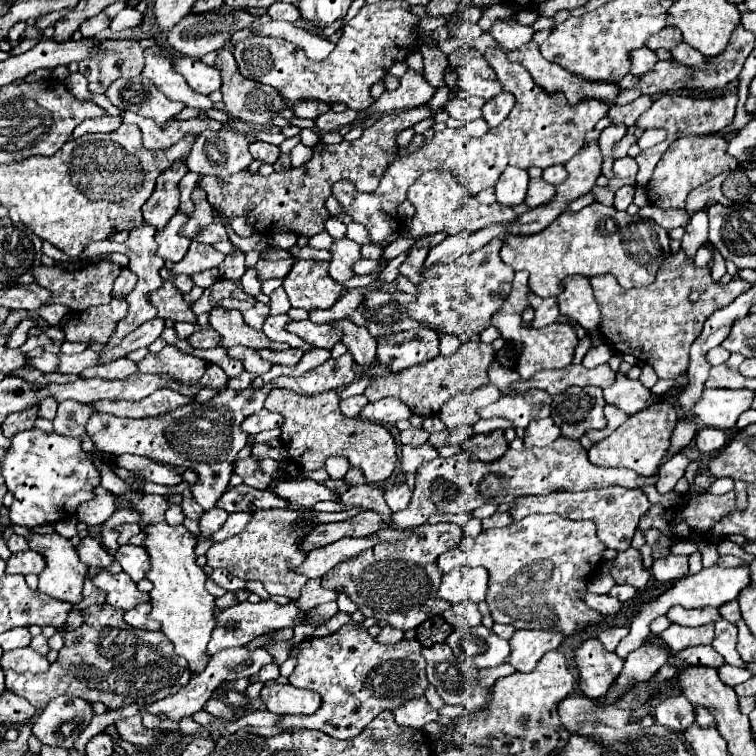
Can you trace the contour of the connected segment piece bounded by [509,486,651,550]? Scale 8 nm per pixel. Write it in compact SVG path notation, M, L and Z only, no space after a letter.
M621 486L601 488L601 490L585 490L585 492L551 492L545 496L525 496L517 498L515 506L511 508L511 518L519 522L527 514L535 512L555 512L559 516L571 518L571 520L591 520L597 524L597 536L599 540L613 550L627 550L631 546L631 538L637 530L639 518L651 508L651 502L647 502L647 496L643 490L625 490Z

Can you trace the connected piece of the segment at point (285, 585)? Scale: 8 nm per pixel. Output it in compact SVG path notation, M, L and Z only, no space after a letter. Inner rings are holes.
M255 510L253 518L249 520L249 526L245 530L225 542L213 544L207 552L207 566L211 568L225 568L233 576L241 580L259 580L263 582L265 590L269 594L281 594L291 600L295 600L301 594L301 588L305 586L307 578L299 576L295 568L305 560L305 552L299 550L297 536L301 536L301 530L307 526L307 520L313 518L311 510ZM301 518L299 526L293 528L293 522Z

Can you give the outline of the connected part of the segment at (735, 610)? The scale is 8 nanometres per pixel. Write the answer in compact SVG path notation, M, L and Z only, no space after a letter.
M733 600L733 602L727 602L725 606L721 606L719 608L719 612L721 612L721 616L725 618L725 620L729 620L731 624L735 624L739 618L741 618L741 614L739 614L739 604L737 604L737 600Z

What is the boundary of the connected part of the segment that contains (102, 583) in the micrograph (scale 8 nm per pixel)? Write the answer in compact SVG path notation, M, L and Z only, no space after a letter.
M99 570L97 574L93 574L93 584L105 592L105 602L115 606L115 608L135 608L141 602L149 602L149 594L139 592L135 582L125 574L111 574L109 570Z

